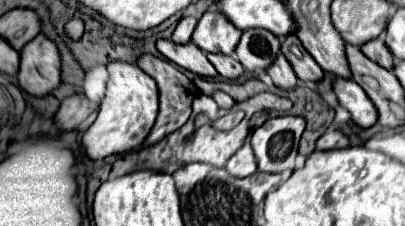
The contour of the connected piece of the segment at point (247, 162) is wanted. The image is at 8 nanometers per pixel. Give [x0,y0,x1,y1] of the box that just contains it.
[226,144,258,176]

